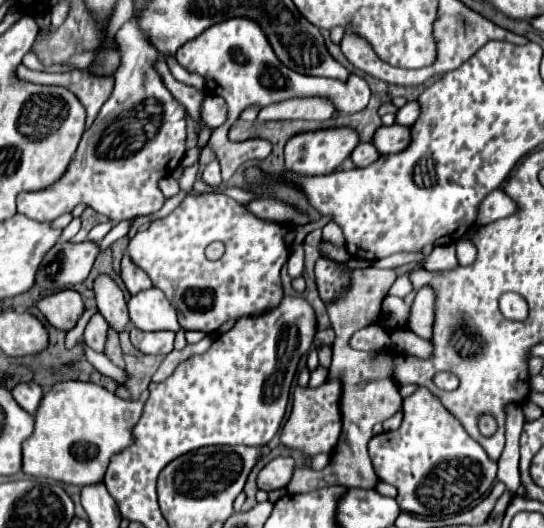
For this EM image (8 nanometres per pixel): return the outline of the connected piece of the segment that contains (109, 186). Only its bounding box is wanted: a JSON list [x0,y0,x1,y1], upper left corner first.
[19,20,185,222]

